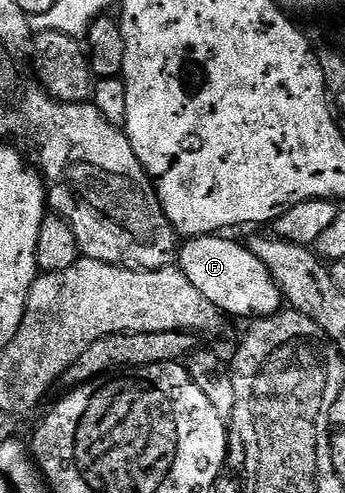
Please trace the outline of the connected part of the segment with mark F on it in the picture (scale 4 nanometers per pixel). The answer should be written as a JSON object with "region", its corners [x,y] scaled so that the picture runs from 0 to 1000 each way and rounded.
{"region":[[[623,473],[542,483],[510,519],[513,540],[533,562],[545,562],[545,570],[557,570],[557,578],[568,578],[568,586],[580,586],[580,594],[591,594],[591,602],[603,602],[603,611],[614,611],[646,641],[693,639],[725,651],[803,639],[820,629],[823,609],[788,554],[710,491],[687,493],[655,481],[652,475]]]}

